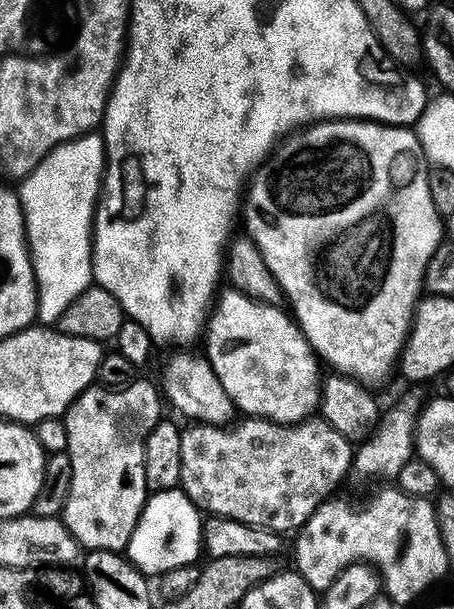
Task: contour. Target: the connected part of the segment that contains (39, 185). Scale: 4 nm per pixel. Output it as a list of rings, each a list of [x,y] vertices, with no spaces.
[[[91,134],[81,136],[78,140],[73,140],[67,144],[61,144],[56,151],[47,159],[46,163],[36,169],[32,177],[34,184],[34,200],[23,199],[22,209],[26,215],[26,239],[30,246],[30,261],[34,263],[34,277],[38,283],[38,320],[43,325],[54,326],[62,319],[62,315],[73,306],[85,292],[89,292],[94,284],[94,262],[91,256],[92,252],[92,233],[94,230],[94,217],[96,215],[96,205],[104,192],[104,177],[107,170],[106,163],[106,142],[101,135]]]

